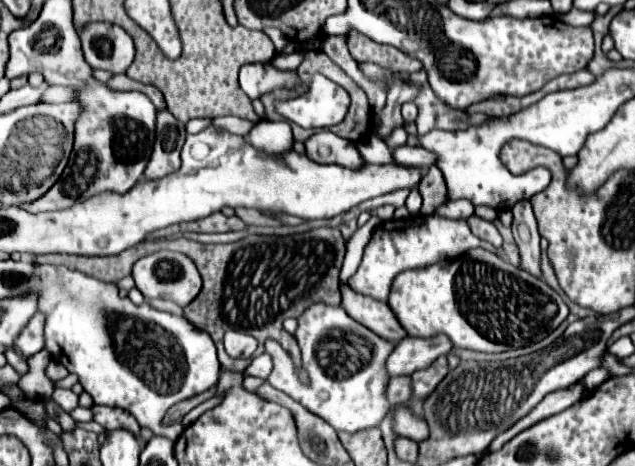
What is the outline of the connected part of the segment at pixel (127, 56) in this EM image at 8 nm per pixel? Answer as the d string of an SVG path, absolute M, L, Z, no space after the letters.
M93 22L81 32L85 62L111 74L121 74L121 66L129 66L135 58L133 38L117 24Z

